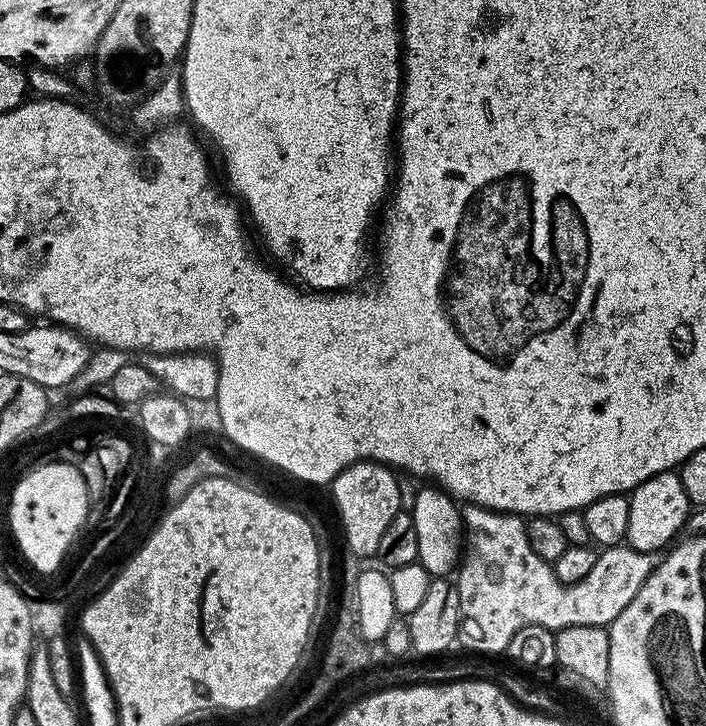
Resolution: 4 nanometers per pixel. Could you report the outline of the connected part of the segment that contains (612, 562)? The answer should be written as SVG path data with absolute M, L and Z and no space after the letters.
M464 504L462 508L464 522L464 542L462 559L454 576L454 583L460 599L460 636L476 652L507 653L510 638L522 630L522 626L546 626L559 630L566 626L611 626L614 618L634 602L634 594L642 590L646 578L655 570L658 560L651 552L639 552L627 546L605 548L597 555L594 570L582 578L582 582L563 584L558 582L554 570L530 546L526 538L525 517L511 512L495 512L489 508L480 508L477 504Z

